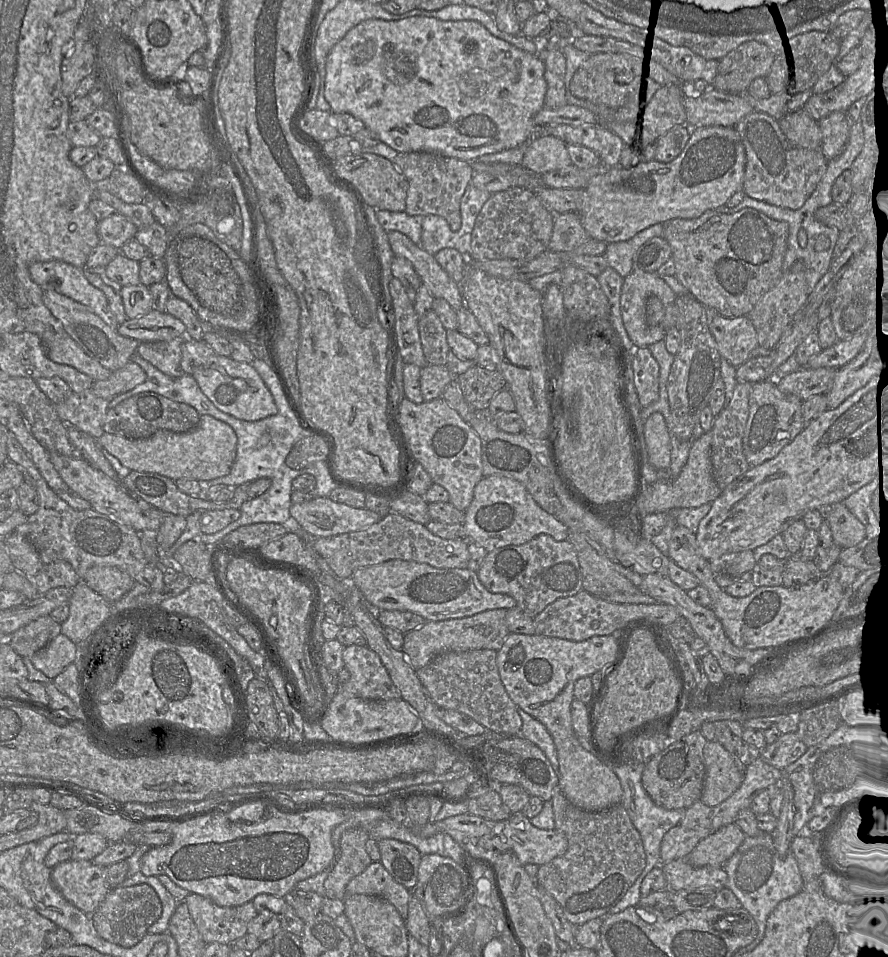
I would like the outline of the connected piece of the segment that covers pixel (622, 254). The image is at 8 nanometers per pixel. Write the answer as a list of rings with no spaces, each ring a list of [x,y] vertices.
[[[655,224],[639,232],[628,241],[615,242],[608,244],[603,257],[609,266],[620,276],[625,278],[633,268],[633,258],[639,248],[649,239],[663,237],[664,225]]]

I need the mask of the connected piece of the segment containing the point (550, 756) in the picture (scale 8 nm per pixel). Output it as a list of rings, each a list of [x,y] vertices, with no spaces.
[[[518,706],[517,712],[522,719],[522,728],[520,731],[522,736],[542,750],[558,775],[559,761],[551,734],[540,721]]]

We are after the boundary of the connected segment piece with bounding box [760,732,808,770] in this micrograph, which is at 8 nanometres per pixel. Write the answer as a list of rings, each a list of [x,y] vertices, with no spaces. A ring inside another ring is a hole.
[[[784,733],[772,744],[761,750],[761,758],[778,769],[785,769],[798,760],[808,749],[808,746],[796,733]]]

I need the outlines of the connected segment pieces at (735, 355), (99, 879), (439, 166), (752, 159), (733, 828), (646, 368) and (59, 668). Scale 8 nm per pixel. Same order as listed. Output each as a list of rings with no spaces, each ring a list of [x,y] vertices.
[[[707,309],[707,324],[719,353],[733,366],[745,363],[758,347],[756,329],[747,315],[725,317],[714,309]]]
[[[69,859],[52,868],[51,879],[70,903],[91,915],[111,890],[106,869],[92,861]]]
[[[433,152],[398,153],[392,163],[409,183],[405,212],[409,215],[442,216],[451,230],[457,231],[461,226],[460,201],[473,177],[470,163]]]
[[[753,111],[733,128],[738,132],[746,151],[744,193],[775,206],[791,210],[801,208],[828,168],[828,161],[821,147],[805,149],[793,145],[781,131],[779,123],[763,112]]]
[[[735,823],[721,827],[701,840],[686,857],[693,867],[722,867],[744,841],[746,834]]]
[[[639,348],[632,368],[640,405],[647,407],[659,398],[659,365],[649,348]]]
[[[60,633],[30,660],[37,670],[53,680],[76,659],[77,645]]]

